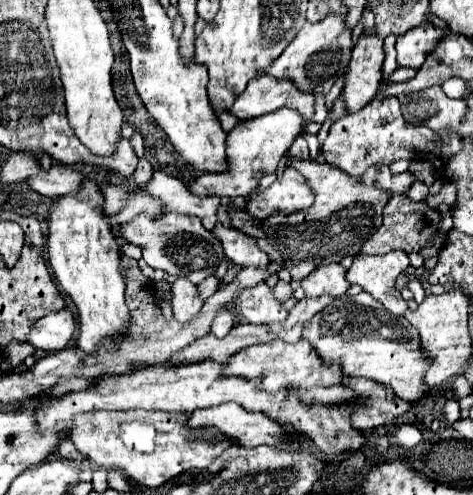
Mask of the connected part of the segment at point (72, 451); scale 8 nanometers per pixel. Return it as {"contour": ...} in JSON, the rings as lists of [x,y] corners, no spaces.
{"contour":[[[61,439],[57,453],[59,453],[59,455],[63,455],[63,457],[67,457],[67,459],[83,459],[83,457],[77,453],[75,445],[71,443],[71,439]]]}

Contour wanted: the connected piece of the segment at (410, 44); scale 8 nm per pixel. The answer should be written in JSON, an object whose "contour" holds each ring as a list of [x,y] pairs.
{"contour":[[[431,23],[415,27],[405,35],[397,37],[397,65],[399,67],[413,67],[419,69],[425,61],[425,53],[429,53],[437,39],[443,37],[441,29],[435,29]]]}

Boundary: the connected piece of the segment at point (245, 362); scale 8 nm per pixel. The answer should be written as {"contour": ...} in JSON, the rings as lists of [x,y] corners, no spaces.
{"contour":[[[273,339],[269,343],[251,345],[245,347],[229,357],[229,361],[223,365],[223,377],[241,377],[241,379],[259,379],[259,387],[269,391],[271,395],[281,391],[283,387],[295,389],[295,393],[303,401],[319,401],[323,405],[331,405],[337,401],[353,401],[357,395],[351,389],[339,387],[339,381],[343,379],[337,365],[327,365],[319,359],[319,355],[313,351],[313,347],[301,339],[297,343],[285,343],[281,339]]]}

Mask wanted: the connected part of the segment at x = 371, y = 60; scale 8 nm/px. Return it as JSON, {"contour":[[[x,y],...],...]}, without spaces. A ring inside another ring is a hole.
{"contour":[[[373,27],[359,37],[359,43],[355,45],[351,55],[349,75],[343,87],[343,97],[349,113],[363,109],[377,93],[383,59],[383,37],[379,37],[377,29]]]}

